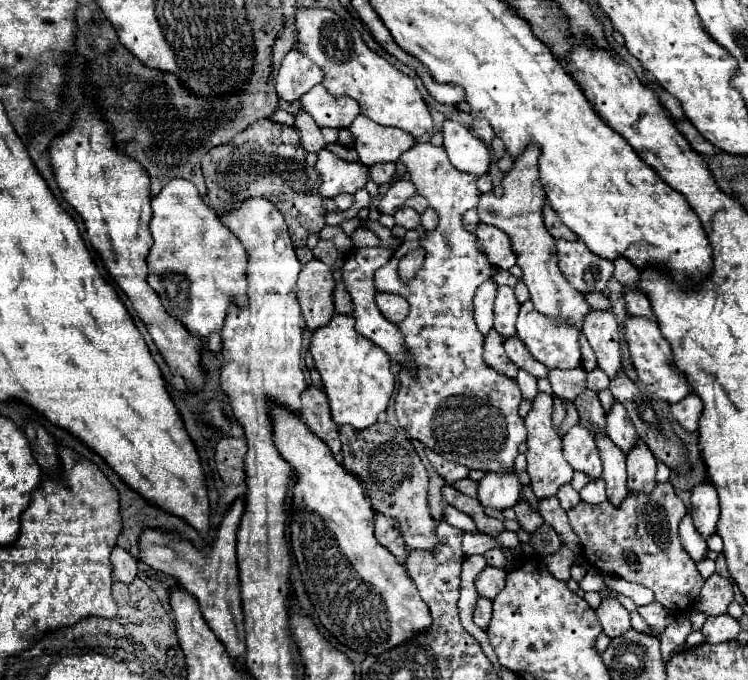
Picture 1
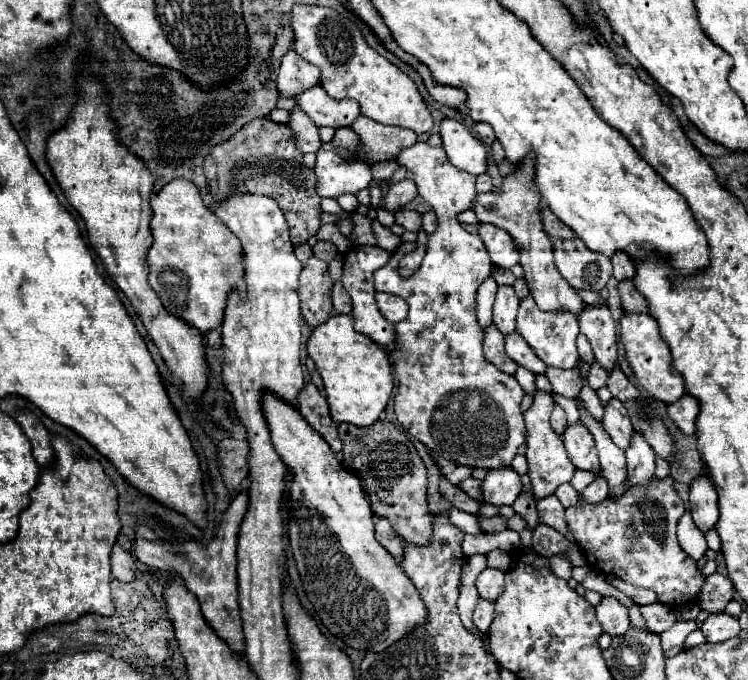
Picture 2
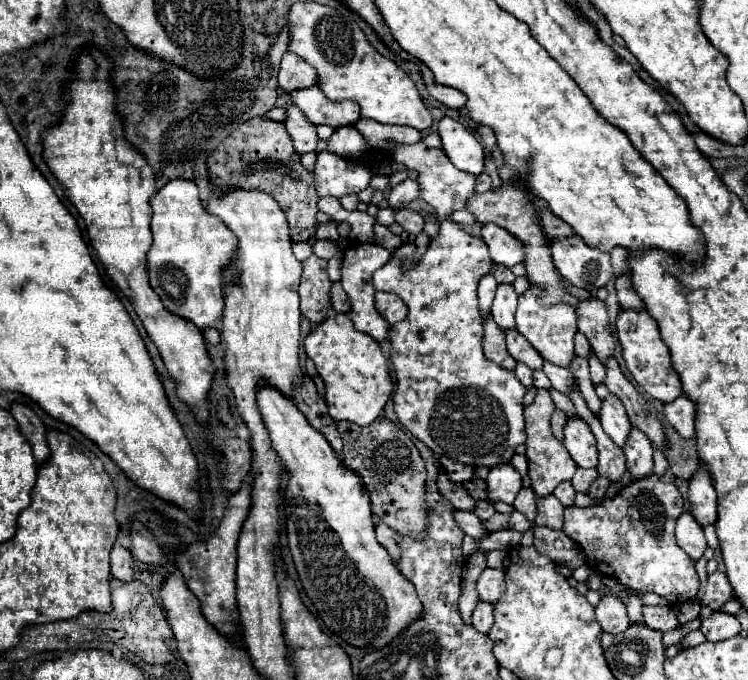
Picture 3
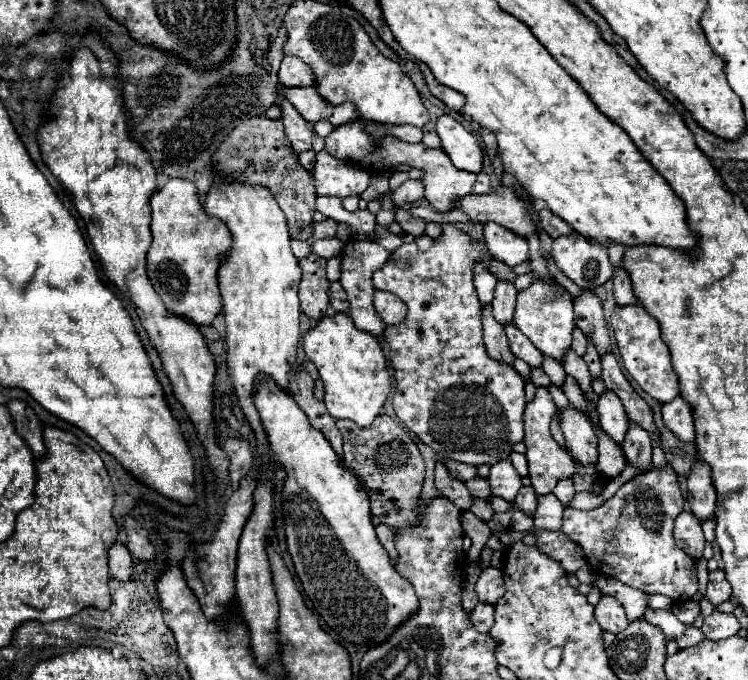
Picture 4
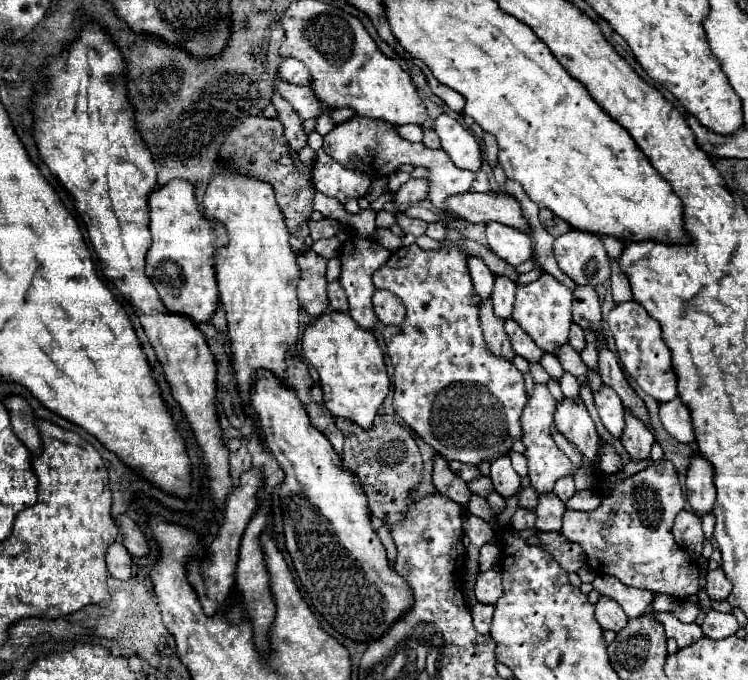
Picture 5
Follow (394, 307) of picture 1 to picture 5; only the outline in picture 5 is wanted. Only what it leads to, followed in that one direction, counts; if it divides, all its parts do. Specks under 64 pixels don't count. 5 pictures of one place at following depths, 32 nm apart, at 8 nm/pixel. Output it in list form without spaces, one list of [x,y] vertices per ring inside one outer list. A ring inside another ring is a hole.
[[[376,290],[372,302],[374,302],[374,312],[382,324],[400,324],[406,316],[404,304],[396,298],[396,294],[388,290]]]

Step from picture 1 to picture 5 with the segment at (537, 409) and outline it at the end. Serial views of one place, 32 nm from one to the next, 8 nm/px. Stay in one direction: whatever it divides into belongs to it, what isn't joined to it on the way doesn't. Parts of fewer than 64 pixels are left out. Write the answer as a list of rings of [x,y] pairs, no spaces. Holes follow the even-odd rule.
[[[536,384],[534,386],[534,394],[532,398],[528,400],[526,408],[524,408],[524,414],[522,414],[522,430],[524,430],[524,436],[522,436],[522,442],[526,446],[526,452],[524,456],[528,458],[528,476],[530,476],[530,482],[532,482],[532,488],[538,492],[538,494],[546,494],[546,492],[552,492],[554,484],[558,478],[562,476],[568,476],[576,470],[576,466],[568,460],[568,456],[558,450],[556,442],[552,440],[552,434],[550,434],[550,424],[554,420],[552,412],[556,410],[556,400],[552,398],[552,394],[548,392],[548,388],[544,384]]]

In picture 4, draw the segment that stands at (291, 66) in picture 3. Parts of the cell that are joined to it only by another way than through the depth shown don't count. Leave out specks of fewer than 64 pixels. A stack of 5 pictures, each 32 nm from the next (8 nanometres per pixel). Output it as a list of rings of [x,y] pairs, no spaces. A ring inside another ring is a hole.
[[[284,56],[278,72],[278,82],[286,88],[302,88],[302,86],[312,86],[316,80],[308,64],[304,64],[296,56]]]

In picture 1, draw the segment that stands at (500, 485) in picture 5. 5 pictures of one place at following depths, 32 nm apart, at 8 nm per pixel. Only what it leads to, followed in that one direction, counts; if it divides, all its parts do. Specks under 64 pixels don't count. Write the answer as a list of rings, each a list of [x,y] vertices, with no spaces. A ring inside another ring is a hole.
[[[486,474],[478,482],[478,500],[484,508],[506,510],[514,508],[520,494],[520,480],[516,474]]]

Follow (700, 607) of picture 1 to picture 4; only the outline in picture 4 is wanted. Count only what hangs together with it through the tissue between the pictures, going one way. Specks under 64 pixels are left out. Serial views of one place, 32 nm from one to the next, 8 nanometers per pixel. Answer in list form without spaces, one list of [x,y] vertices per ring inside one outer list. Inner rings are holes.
[[[714,570],[710,572],[710,578],[708,578],[708,590],[706,590],[706,598],[710,600],[712,606],[718,606],[726,600],[730,600],[730,594],[732,594],[732,586],[730,582],[726,580],[724,572],[722,570]]]

